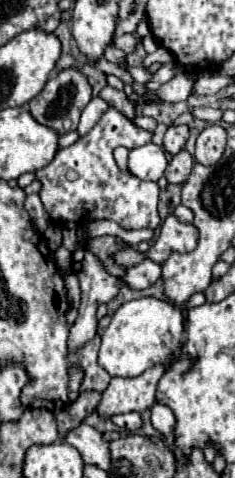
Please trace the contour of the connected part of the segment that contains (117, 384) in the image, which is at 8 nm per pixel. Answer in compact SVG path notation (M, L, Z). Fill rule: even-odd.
M159 363L135 379L113 377L109 389L103 393L101 403L97 405L97 411L105 419L109 419L111 415L117 413L151 409L151 405L155 403L155 387L163 373L165 373L165 365Z

